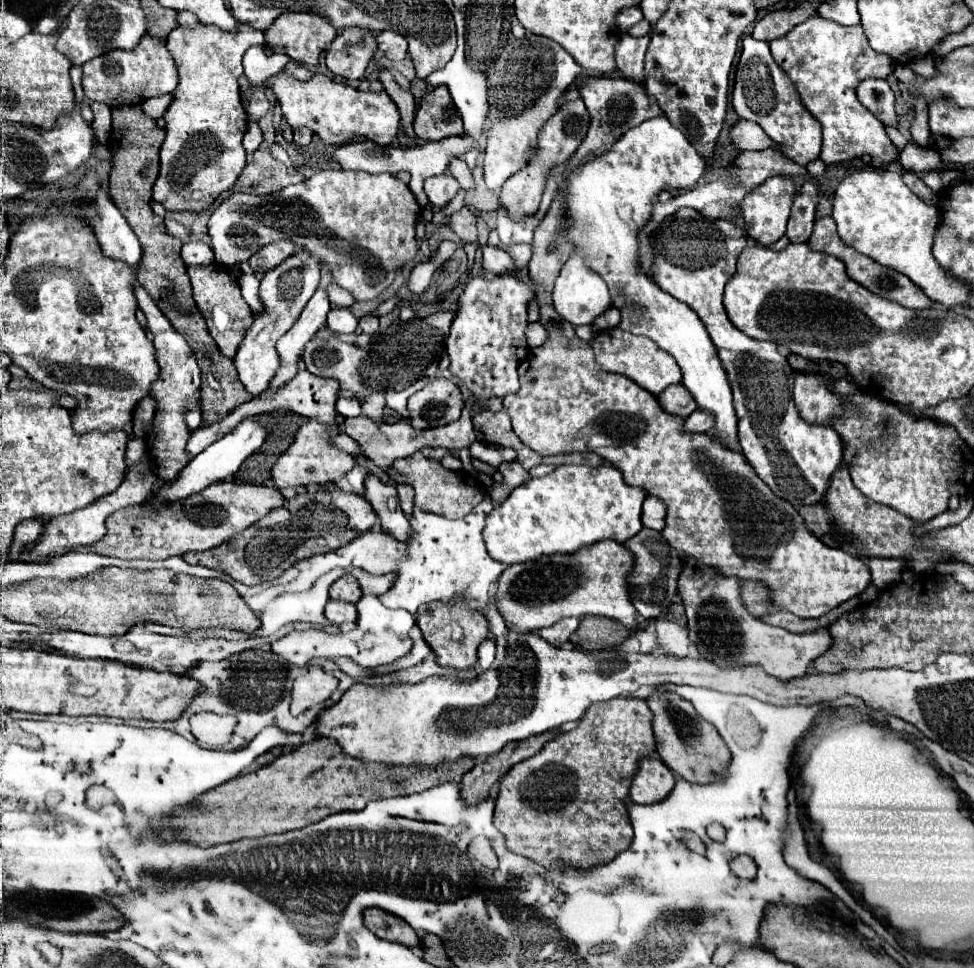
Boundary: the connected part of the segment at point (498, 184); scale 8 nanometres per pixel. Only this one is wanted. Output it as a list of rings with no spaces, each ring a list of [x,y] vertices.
[[[527,33],[523,39],[511,39],[507,47],[501,49],[499,57],[487,69],[487,87],[489,87],[489,115],[487,115],[487,147],[485,147],[485,183],[491,191],[501,191],[503,183],[517,171],[521,171],[537,153],[537,135],[545,121],[557,111],[559,99],[565,89],[583,73],[581,65],[561,49],[551,39],[541,35]]]

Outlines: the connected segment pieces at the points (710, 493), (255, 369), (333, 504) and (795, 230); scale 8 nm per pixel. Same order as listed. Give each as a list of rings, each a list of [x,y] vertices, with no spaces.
[[[559,191],[549,213],[535,229],[533,257],[527,265],[529,277],[539,283],[539,321],[547,329],[549,341],[537,349],[531,349],[529,369],[525,375],[521,375],[519,393],[507,395],[503,399],[503,405],[513,421],[515,435],[539,455],[559,455],[573,451],[591,451],[601,455],[623,473],[627,485],[641,487],[665,503],[667,525],[661,535],[671,547],[701,561],[703,565],[709,565],[723,577],[761,581],[769,591],[771,603],[797,617],[823,617],[837,605],[863,593],[871,583],[865,561],[849,553],[841,553],[841,549],[829,549],[827,545],[821,545],[821,541],[817,541],[817,537],[805,529],[803,517],[797,513],[797,509],[781,497],[773,495],[773,491],[757,477],[757,473],[753,473],[753,467],[749,461],[745,461],[743,453],[733,453],[731,449],[725,449],[725,445],[717,445],[709,433],[685,433],[685,429],[681,429],[681,425],[685,425],[685,417],[667,413],[655,395],[641,389],[629,377],[599,369],[593,349],[589,349],[585,341],[577,339],[575,327],[555,313],[551,303],[553,283],[563,263],[573,253],[573,245],[563,237],[567,217],[565,209],[561,209],[561,199],[563,195]]]
[[[299,249],[289,259],[285,259],[283,265],[267,271],[265,277],[261,279],[259,301],[263,303],[263,311],[253,315],[253,325],[247,329],[237,349],[237,355],[233,357],[239,381],[245,385],[245,389],[253,397],[257,397],[261,391],[269,387],[269,381],[273,379],[279,367],[279,355],[275,351],[275,343],[297,321],[299,313],[307,305],[307,301],[313,297],[317,285],[319,285],[319,263],[303,249]]]
[[[321,487],[305,491],[305,495],[285,499],[285,505],[281,509],[265,515],[253,527],[245,529],[241,535],[223,543],[221,547],[201,553],[185,553],[183,559],[189,565],[203,565],[223,571],[231,579],[245,585],[259,585],[263,581],[277,579],[289,565],[295,565],[301,559],[343,547],[361,533],[375,529],[375,525],[377,515],[363,497],[345,493],[341,489],[337,497],[335,487]]]
[[[809,179],[793,201],[793,209],[791,209],[791,217],[787,225],[787,237],[791,243],[805,243],[811,237],[817,201],[819,201],[817,187],[813,179]]]

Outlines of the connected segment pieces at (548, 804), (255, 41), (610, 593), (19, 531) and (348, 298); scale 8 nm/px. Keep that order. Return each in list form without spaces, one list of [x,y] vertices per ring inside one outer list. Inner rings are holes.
[[[615,697],[605,703],[595,703],[587,709],[587,713],[575,729],[557,735],[535,757],[517,763],[501,779],[501,791],[495,803],[495,827],[505,835],[507,849],[517,855],[525,855],[549,869],[557,865],[575,869],[597,867],[613,861],[617,853],[629,849],[633,829],[629,825],[627,799],[633,775],[639,769],[639,761],[643,757],[655,755],[651,717],[653,713],[647,709],[647,701],[643,699]]]
[[[199,23],[199,25],[195,25],[195,27],[175,27],[171,33],[169,33],[169,37],[167,37],[167,47],[169,47],[169,51],[171,51],[171,55],[173,55],[173,59],[175,59],[175,63],[177,63],[177,69],[179,69],[179,85],[177,85],[177,89],[175,89],[175,93],[173,93],[173,101],[171,101],[171,105],[169,105],[169,109],[165,111],[165,141],[163,141],[163,145],[161,145],[161,151],[159,151],[159,155],[161,155],[161,171],[159,171],[159,177],[157,177],[157,181],[155,181],[155,185],[153,185],[153,199],[157,201],[157,203],[161,203],[167,211],[189,211],[189,213],[201,213],[201,211],[205,211],[207,207],[211,207],[213,205],[213,201],[223,193],[223,191],[229,191],[233,185],[235,185],[235,181],[237,181],[237,177],[241,175],[241,171],[243,171],[243,167],[245,167],[245,157],[247,157],[247,153],[245,153],[245,149],[243,149],[243,145],[241,145],[241,141],[243,141],[243,135],[245,135],[245,131],[247,131],[247,113],[245,113],[245,109],[243,109],[243,105],[241,105],[241,93],[239,93],[239,77],[243,75],[243,65],[241,65],[241,57],[243,57],[243,53],[251,47],[251,45],[259,45],[259,43],[265,43],[265,37],[263,37],[263,31],[257,31],[257,29],[253,29],[251,25],[237,25],[237,31],[223,31],[223,29],[217,29],[215,25],[203,25],[203,23]]]
[[[601,541],[597,545],[589,545],[585,549],[579,549],[571,555],[555,553],[553,557],[541,557],[537,561],[525,561],[521,565],[507,567],[499,577],[497,597],[495,603],[499,611],[503,613],[505,621],[519,633],[527,631],[539,631],[543,627],[551,627],[553,623],[565,619],[565,617],[577,617],[583,619],[585,615],[599,615],[613,621],[619,621],[627,629],[637,627],[637,611],[633,603],[629,601],[629,589],[625,585],[625,577],[633,571],[633,553],[629,553],[621,543],[617,541]]]
[[[37,517],[37,519],[27,519],[27,521],[21,521],[15,529],[15,541],[13,541],[10,552],[8,554],[7,561],[17,561],[21,549],[31,545],[33,541],[37,541],[43,533],[43,523],[47,521],[49,517]]]
[[[331,283],[331,285],[327,287],[327,297],[329,297],[331,305],[335,305],[335,307],[351,307],[351,305],[355,303],[353,295],[349,295],[345,289],[341,289],[341,287],[335,285],[335,283]]]

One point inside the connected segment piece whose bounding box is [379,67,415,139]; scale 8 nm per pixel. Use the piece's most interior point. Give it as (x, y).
(404, 99)

